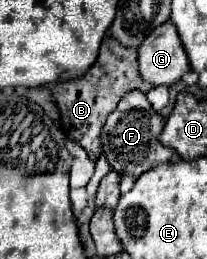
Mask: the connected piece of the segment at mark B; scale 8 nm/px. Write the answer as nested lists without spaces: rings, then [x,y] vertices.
[[[105,37],[111,43],[103,43],[101,51],[105,51],[105,63],[91,69],[87,75],[79,79],[71,79],[65,83],[55,83],[51,85],[53,97],[57,101],[59,113],[61,113],[61,129],[69,139],[75,139],[89,155],[89,159],[97,159],[101,155],[101,145],[99,145],[99,133],[101,125],[105,123],[105,117],[117,107],[121,97],[131,91],[131,89],[141,89],[149,91],[151,85],[145,83],[139,75],[137,69],[137,53],[133,47],[123,47],[119,45],[113,37]]]

